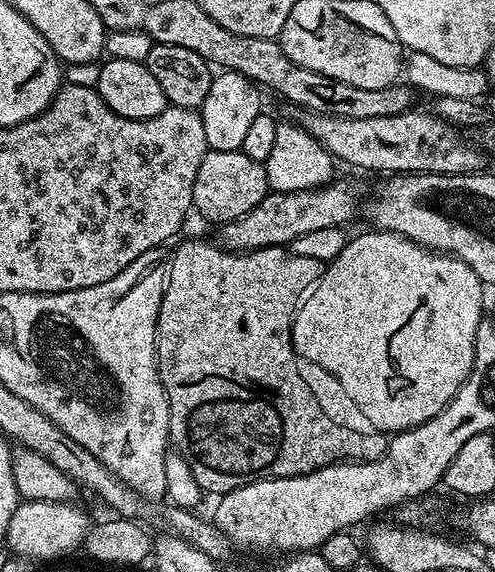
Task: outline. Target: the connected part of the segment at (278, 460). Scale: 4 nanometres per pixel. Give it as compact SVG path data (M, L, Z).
M183 243L172 259L170 256L155 337L159 379L169 401L170 442L193 469L204 493L232 491L236 481L308 475L344 461L377 461L387 451L386 434L338 427L323 412L318 397L299 372L301 363L291 344L291 323L301 300L319 284L324 270L324 260L297 257L286 246L232 253L211 243Z

